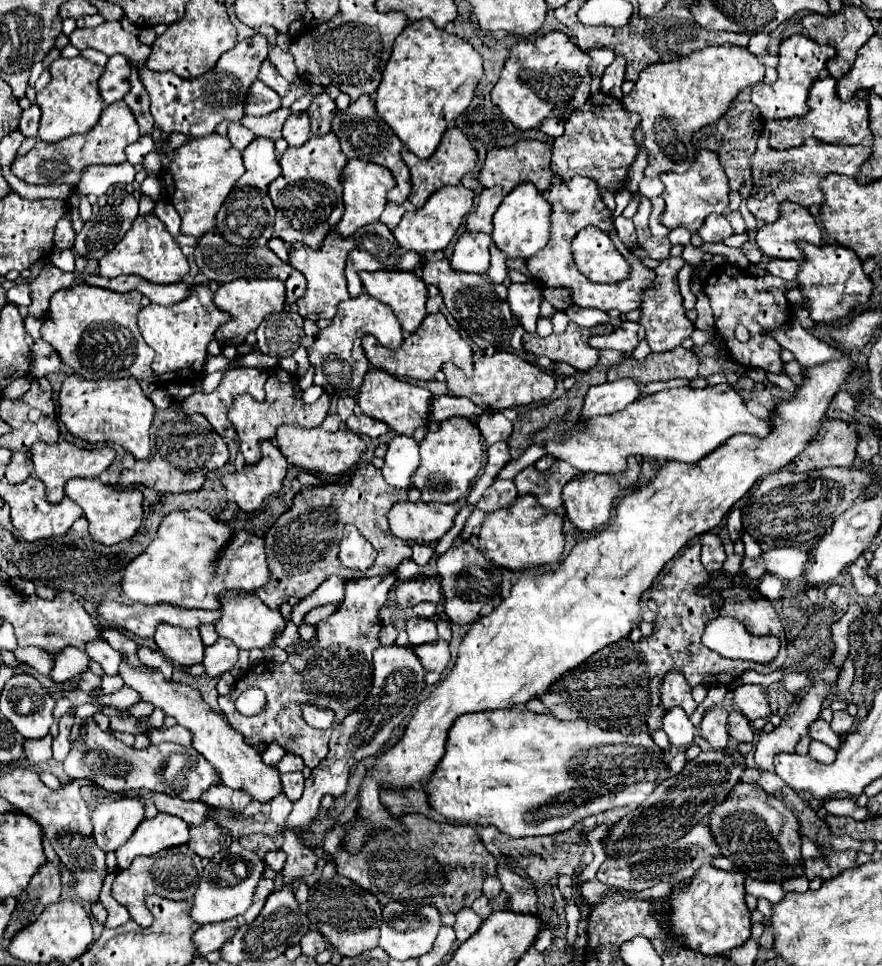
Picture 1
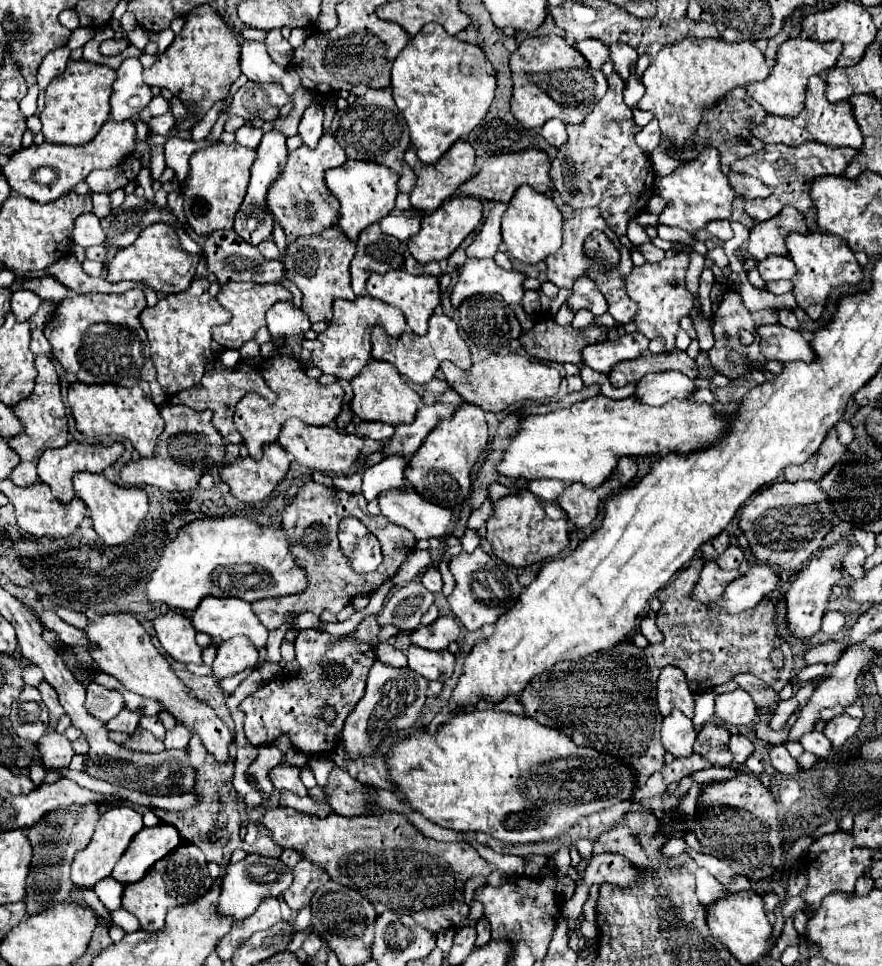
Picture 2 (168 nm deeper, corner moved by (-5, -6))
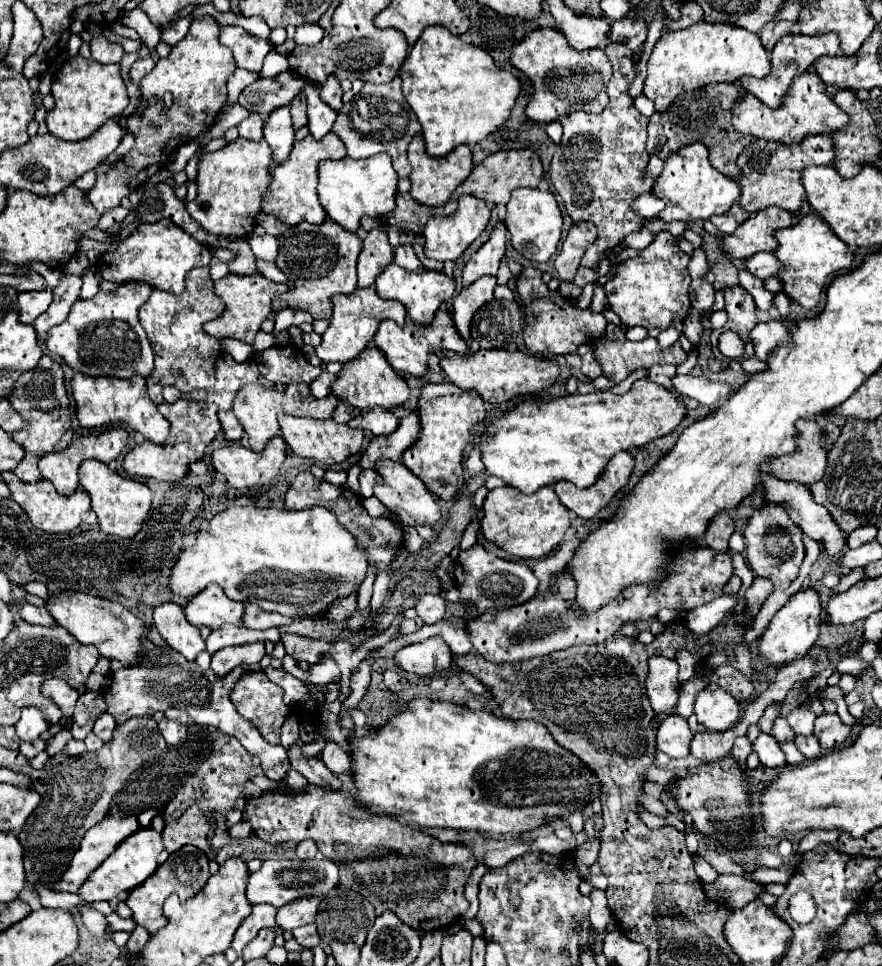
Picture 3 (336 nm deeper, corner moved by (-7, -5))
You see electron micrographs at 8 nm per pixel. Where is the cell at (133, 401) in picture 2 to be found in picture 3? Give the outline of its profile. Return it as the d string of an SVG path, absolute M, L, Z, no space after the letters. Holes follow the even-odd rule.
M74 374L72 396L76 400L76 416L82 428L102 428L102 426L118 426L126 424L134 432L140 432L150 442L164 442L170 434L168 420L158 412L156 404L150 400L146 392L146 380L136 376L128 380L120 378L90 378L84 374Z

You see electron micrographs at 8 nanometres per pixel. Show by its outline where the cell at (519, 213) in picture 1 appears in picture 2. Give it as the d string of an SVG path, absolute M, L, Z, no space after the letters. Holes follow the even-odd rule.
M522 185L510 199L508 209L502 217L502 237L506 251L512 253L518 261L524 263L544 261L562 245L562 213L558 211L550 197L534 191L532 187Z

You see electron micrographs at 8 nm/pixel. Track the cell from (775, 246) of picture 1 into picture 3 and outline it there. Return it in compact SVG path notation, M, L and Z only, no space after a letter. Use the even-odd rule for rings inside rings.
M766 208L756 214L752 214L744 224L738 226L736 232L722 236L722 250L728 252L732 258L748 260L752 254L768 250L774 252L776 242L776 230L792 226L792 212L786 212L782 208Z

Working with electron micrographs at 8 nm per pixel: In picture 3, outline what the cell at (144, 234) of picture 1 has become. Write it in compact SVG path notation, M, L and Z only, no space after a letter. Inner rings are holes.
M162 220L154 224L140 224L126 240L118 244L116 250L102 254L98 260L98 268L104 280L110 282L148 282L152 288L182 294L186 274L192 268L206 266L212 260L212 252L206 244L196 242L190 234L186 234L176 224Z

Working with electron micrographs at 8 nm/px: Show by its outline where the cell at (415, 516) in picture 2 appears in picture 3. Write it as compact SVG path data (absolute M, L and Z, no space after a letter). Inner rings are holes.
M378 462L376 470L384 476L384 484L374 488L374 496L388 506L402 522L402 526L436 526L440 522L440 506L436 504L434 496L426 490L424 482L416 478L402 462Z

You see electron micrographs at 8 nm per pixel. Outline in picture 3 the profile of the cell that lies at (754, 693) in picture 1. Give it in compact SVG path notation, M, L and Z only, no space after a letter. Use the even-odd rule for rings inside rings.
M702 690L696 696L694 712L708 730L728 730L740 722L740 704L726 690Z

